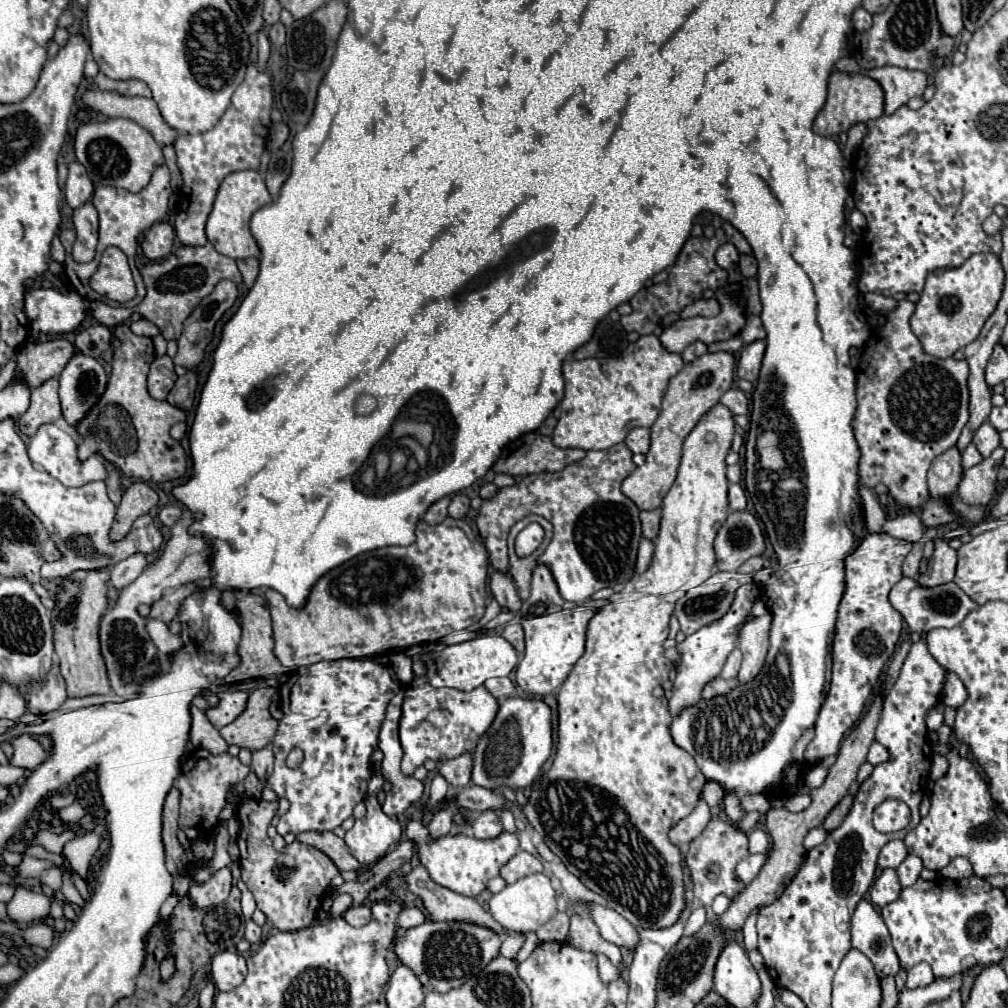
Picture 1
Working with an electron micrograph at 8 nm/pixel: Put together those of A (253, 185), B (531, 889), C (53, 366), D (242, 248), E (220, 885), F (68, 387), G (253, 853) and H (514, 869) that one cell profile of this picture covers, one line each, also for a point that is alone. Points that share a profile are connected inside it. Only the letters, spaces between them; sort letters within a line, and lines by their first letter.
A D
B
C
E
F
G
H

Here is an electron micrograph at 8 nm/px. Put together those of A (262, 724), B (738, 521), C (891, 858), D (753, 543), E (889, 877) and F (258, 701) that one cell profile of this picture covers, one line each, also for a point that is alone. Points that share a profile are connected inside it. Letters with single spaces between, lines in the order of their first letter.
A F
B D
C
E

